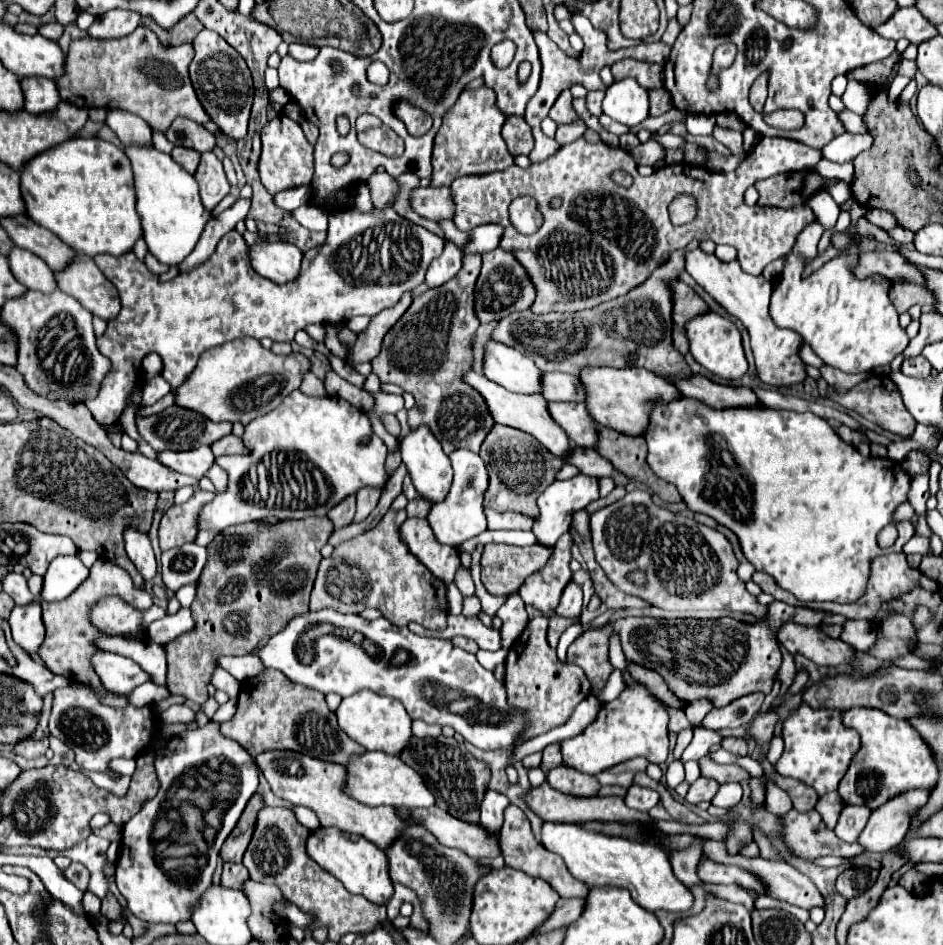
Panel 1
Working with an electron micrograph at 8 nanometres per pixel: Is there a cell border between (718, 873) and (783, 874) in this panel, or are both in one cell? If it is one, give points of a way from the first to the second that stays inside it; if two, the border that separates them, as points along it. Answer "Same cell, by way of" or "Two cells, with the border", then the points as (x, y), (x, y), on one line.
Two cells, with the border (705, 858), (720, 862), (721, 864), (735, 865), (752, 872), (764, 882), (764, 885), (767, 885), (768, 895)

